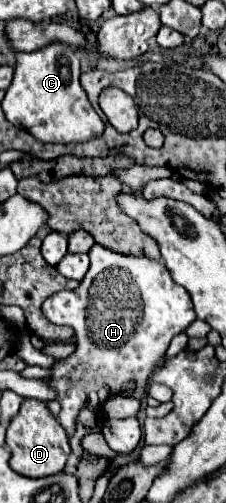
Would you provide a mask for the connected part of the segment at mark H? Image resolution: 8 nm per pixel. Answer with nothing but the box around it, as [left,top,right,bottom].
[43,243,197,437]

